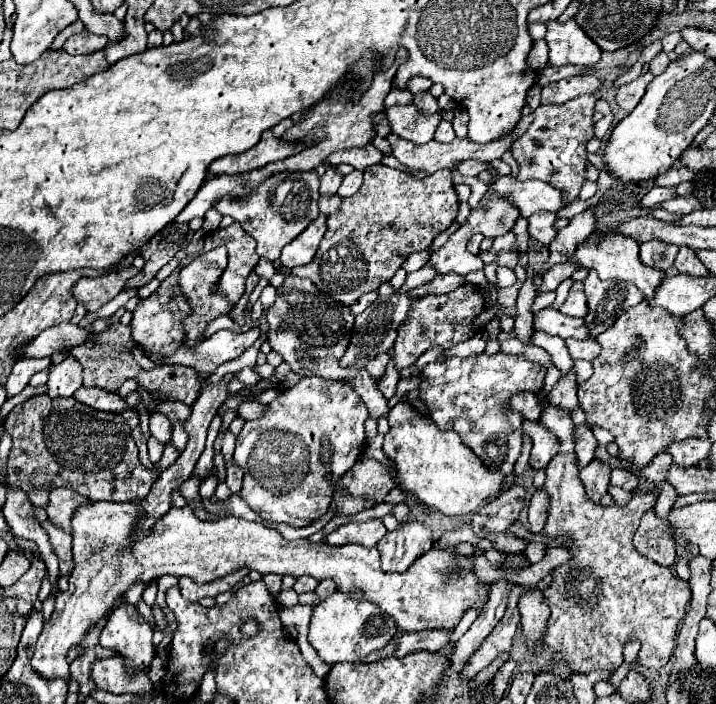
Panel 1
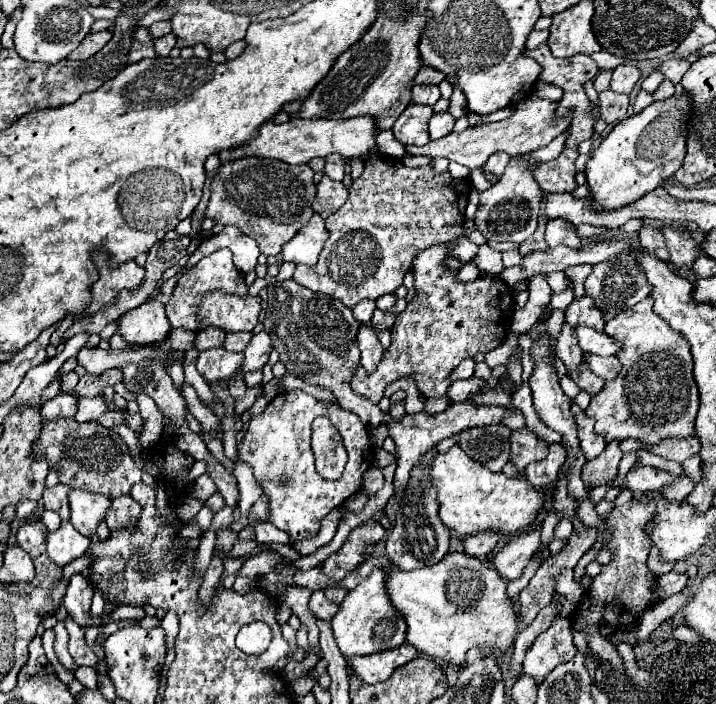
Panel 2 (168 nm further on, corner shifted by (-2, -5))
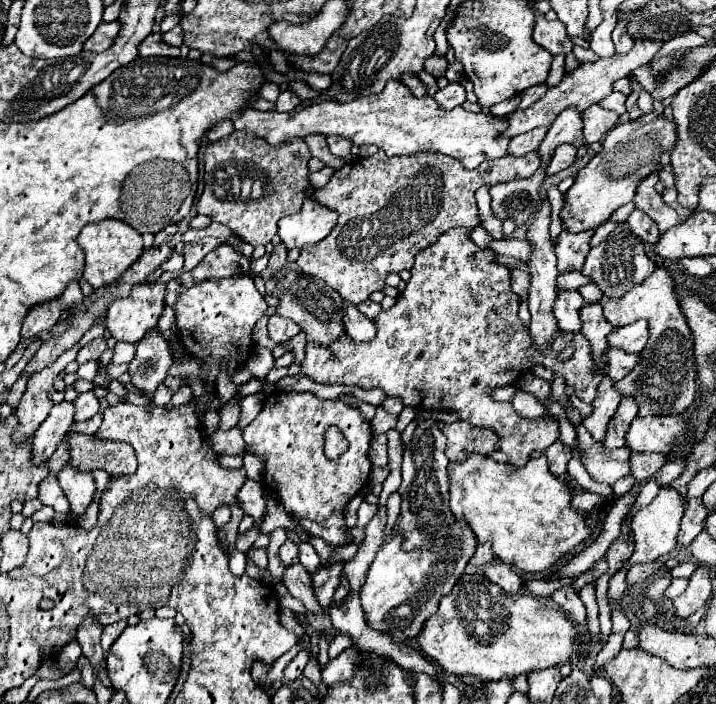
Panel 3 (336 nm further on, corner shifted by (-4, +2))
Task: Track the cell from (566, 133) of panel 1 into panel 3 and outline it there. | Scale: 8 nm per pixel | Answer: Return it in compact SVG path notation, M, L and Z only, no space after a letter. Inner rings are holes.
M536 9L534 11L534 41L550 51L552 55L568 55L572 51L572 41L566 35L566 27L560 21L548 21Z

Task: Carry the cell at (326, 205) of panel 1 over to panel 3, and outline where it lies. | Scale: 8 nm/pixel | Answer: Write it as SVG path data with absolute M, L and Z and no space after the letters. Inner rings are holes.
M312 133L312 135L306 135L306 137L304 137L304 141L306 141L306 145L310 147L312 157L322 159L328 167L332 167L332 169L340 169L340 167L344 165L344 161L342 161L342 159L336 159L336 157L328 151L326 135L322 135L322 133Z

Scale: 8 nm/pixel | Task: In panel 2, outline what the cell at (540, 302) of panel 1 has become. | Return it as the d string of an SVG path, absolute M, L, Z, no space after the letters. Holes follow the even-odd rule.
M564 290L564 292L560 292L560 294L554 294L554 296L552 296L552 302L550 302L550 308L560 308L560 310L564 310L564 308L572 302L572 298L574 298L574 292L572 292L572 290Z

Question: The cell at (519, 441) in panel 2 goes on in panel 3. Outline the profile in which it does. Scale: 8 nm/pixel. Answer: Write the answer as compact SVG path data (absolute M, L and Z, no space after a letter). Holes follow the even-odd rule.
M450 229L434 245L422 249L422 253L414 257L414 265L410 269L412 277L408 279L404 291L398 295L396 305L390 307L388 311L380 311L372 319L376 325L376 337L372 341L356 343L348 335L342 335L340 339L336 339L326 347L316 343L306 343L302 375L324 385L352 383L362 389L382 389L388 397L398 397L404 403L404 407L414 407L416 411L442 411L442 409L454 411L462 421L470 421L476 427L486 427L498 433L500 437L500 443L496 445L498 451L506 453L508 465L518 469L528 463L530 453L534 449L538 451L546 449L560 437L560 433L556 433L556 423L552 427L552 421L536 421L520 417L516 411L512 411L510 403L494 401L490 391L514 385L522 375L530 371L532 365L542 365L560 375L566 385L574 387L576 395L584 403L592 403L596 397L598 377L602 377L602 371L594 373L594 361L588 351L590 343L582 333L560 333L558 337L554 337L554 341L546 351L540 351L532 343L528 327L524 327L524 323L518 317L520 297L510 289L508 267L498 263L496 253L476 247L460 231L468 229ZM568 343L576 347L576 353L570 361L566 361L566 365L562 365L556 359L556 355Z

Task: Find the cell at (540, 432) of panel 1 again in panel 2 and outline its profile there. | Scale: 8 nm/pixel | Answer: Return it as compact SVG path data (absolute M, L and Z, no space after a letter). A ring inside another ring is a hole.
M550 444L548 446L548 456L540 462L532 462L526 468L526 480L534 486L534 488L546 488L552 486L556 482L556 472L560 470L560 466L566 460L566 450L562 444Z

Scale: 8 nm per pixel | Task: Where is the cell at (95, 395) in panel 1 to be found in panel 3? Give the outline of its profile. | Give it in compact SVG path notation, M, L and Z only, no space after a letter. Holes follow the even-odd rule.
M80 393L74 401L76 405L76 413L74 413L74 421L86 421L92 419L96 413L100 413L100 403L96 399L96 395L90 393Z

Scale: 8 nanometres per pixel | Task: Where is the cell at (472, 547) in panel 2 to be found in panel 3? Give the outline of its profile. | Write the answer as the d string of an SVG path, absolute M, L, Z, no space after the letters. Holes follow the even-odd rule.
M478 545L474 557L470 559L470 563L472 563L472 565L486 565L486 563L490 563L492 559L494 559L494 551L490 549L490 545Z

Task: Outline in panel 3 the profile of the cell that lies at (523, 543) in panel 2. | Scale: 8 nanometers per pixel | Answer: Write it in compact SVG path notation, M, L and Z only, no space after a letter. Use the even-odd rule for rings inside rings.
M490 563L484 569L484 577L498 585L504 593L518 593L522 589L522 575L516 569L510 569L510 565L506 563Z

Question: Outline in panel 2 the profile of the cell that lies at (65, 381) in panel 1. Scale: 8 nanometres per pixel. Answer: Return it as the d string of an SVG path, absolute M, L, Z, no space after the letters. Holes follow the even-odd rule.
M60 392L56 398L42 404L40 414L42 414L42 420L54 420L58 416L72 418L76 414L76 406L78 406L78 398L74 394Z

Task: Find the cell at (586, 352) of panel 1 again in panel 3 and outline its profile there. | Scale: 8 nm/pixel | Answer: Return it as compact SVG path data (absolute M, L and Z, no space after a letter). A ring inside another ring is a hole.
M610 349L606 353L606 359L608 359L606 373L610 375L612 381L620 381L634 369L634 365L638 363L640 355L638 353L626 353L622 349Z

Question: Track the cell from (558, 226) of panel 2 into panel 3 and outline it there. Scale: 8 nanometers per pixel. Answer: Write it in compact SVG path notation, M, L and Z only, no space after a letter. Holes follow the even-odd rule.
M562 231L556 243L556 257L558 257L558 271L560 273L568 273L568 271L580 271L584 265L584 259L590 251L590 237L594 231L590 233L566 233Z

